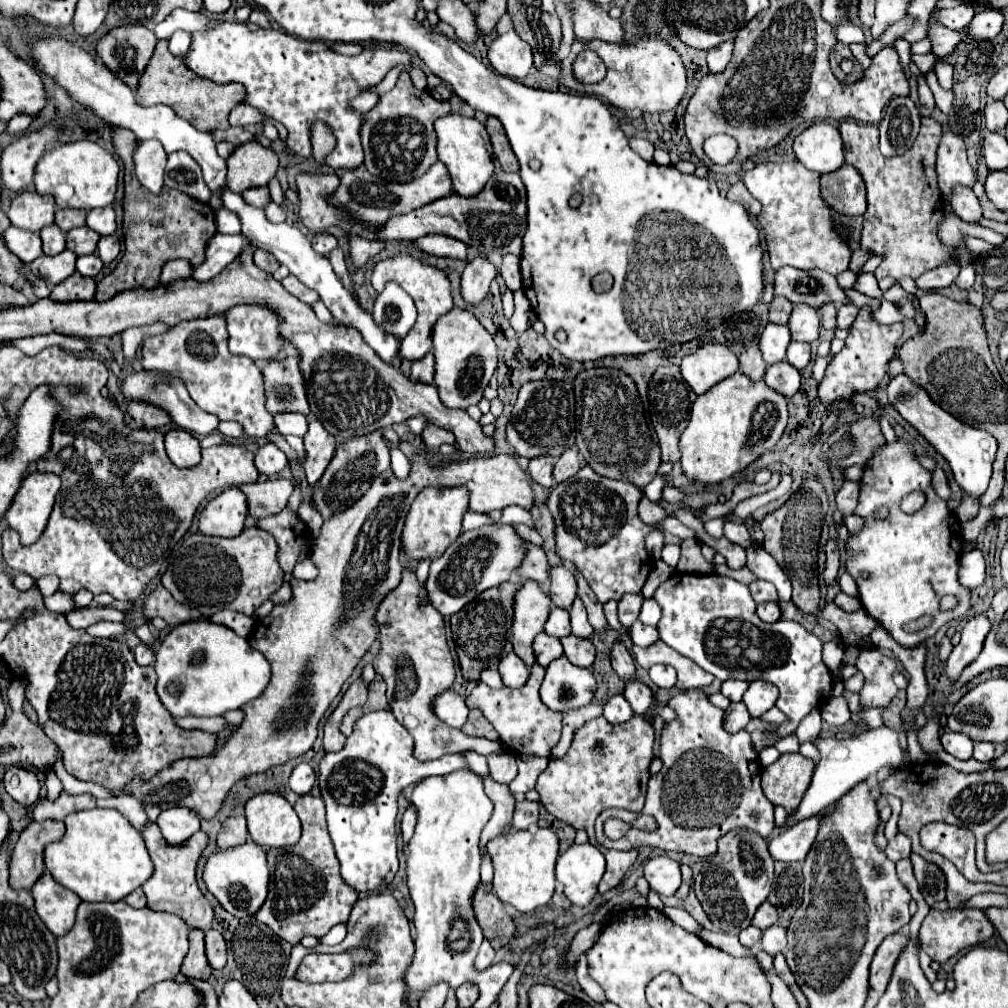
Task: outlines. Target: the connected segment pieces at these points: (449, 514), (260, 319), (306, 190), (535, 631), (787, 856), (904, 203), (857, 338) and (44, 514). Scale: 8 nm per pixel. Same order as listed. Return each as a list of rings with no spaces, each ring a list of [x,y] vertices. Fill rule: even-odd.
[[[425,487],[413,501],[405,529],[401,535],[403,551],[409,561],[417,563],[421,559],[437,559],[443,555],[443,551],[455,543],[455,539],[461,533],[461,521],[467,511],[469,499],[467,499],[467,487]]]
[[[235,305],[233,309],[225,311],[227,329],[229,329],[229,351],[235,355],[245,355],[253,361],[269,361],[273,359],[285,345],[279,325],[281,317],[277,311],[271,311],[263,305]]]
[[[301,171],[297,175],[299,191],[299,217],[311,231],[323,231],[331,225],[345,223],[347,217],[329,207],[327,195],[331,195],[339,185],[337,175],[315,175]]]
[[[525,581],[523,587],[515,595],[515,607],[513,607],[513,649],[525,661],[525,665],[529,665],[529,667],[535,663],[535,655],[533,655],[533,649],[531,649],[533,639],[535,639],[535,635],[539,635],[543,631],[543,625],[547,621],[549,611],[551,611],[551,597],[541,591],[539,583]]]
[[[809,817],[801,823],[795,823],[791,827],[787,827],[785,831],[777,833],[771,841],[769,841],[769,853],[775,861],[805,861],[805,855],[809,851],[809,847],[815,841],[819,829],[819,819],[817,817]]]
[[[923,117],[921,131],[919,131],[913,147],[907,153],[895,155],[895,157],[881,155],[879,131],[873,125],[843,121],[839,131],[841,131],[843,143],[845,143],[845,161],[861,173],[865,187],[867,187],[867,211],[863,215],[865,221],[863,221],[863,231],[861,231],[861,249],[883,257],[881,265],[875,269],[875,277],[877,279],[891,277],[895,281],[899,281],[901,277],[917,279],[925,271],[939,267],[943,261],[951,261],[955,249],[945,247],[937,237],[937,225],[943,217],[941,203],[939,203],[939,199],[943,199],[943,197],[941,197],[941,191],[937,185],[937,175],[935,175],[935,151],[937,151],[937,143],[941,139],[941,125],[933,117]]]
[[[863,307],[851,325],[851,333],[845,339],[845,347],[833,357],[829,363],[823,381],[819,383],[819,399],[823,403],[837,403],[837,401],[849,401],[853,393],[863,393],[869,389],[875,389],[881,379],[887,373],[889,361],[895,357],[895,343],[903,333],[901,323],[893,325],[881,325],[871,319],[871,309]]]
[[[35,471],[23,479],[5,515],[5,521],[19,533],[23,545],[29,547],[43,535],[59,487],[61,479],[53,473]]]

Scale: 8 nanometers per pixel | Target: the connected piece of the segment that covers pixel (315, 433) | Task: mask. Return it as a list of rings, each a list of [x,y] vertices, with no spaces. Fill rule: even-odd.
[[[317,419],[309,423],[309,431],[305,435],[305,451],[307,451],[307,457],[303,463],[305,477],[309,485],[315,485],[321,479],[323,471],[327,469],[331,455],[335,453],[333,435],[329,435]]]

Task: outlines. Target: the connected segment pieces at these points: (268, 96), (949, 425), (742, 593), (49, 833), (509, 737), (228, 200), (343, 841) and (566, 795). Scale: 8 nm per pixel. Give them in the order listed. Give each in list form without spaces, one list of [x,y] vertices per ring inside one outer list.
[[[175,9],[155,25],[153,31],[157,39],[169,39],[169,33],[179,29],[193,33],[191,49],[185,55],[187,67],[215,83],[241,83],[247,91],[247,105],[287,127],[287,145],[297,155],[311,157],[311,127],[315,121],[323,121],[337,139],[335,149],[325,157],[325,165],[351,169],[363,163],[363,147],[359,139],[359,127],[363,121],[361,113],[355,113],[349,107],[351,99],[377,85],[395,65],[411,65],[407,51],[395,47],[365,49],[357,57],[347,57],[335,53],[325,43],[295,39],[279,29],[249,31],[245,23],[231,21],[225,21],[217,29],[207,29],[207,23],[209,19],[201,11],[191,13],[187,9]]]
[[[903,373],[889,381],[889,385],[887,385],[887,399],[903,415],[903,419],[909,421],[949,461],[957,485],[967,495],[971,495],[971,497],[975,497],[979,501],[983,491],[987,491],[987,485],[989,485],[989,479],[991,479],[991,465],[995,461],[997,441],[987,431],[981,431],[981,429],[975,429],[971,425],[959,423],[959,419],[955,419],[947,411],[943,411],[939,405],[935,405],[927,397],[925,389],[915,385]]]
[[[675,571],[673,577],[659,585],[653,597],[663,609],[657,625],[659,637],[669,647],[689,657],[721,681],[743,679],[751,683],[761,679],[777,685],[777,707],[781,709],[783,695],[783,713],[789,721],[769,731],[777,731],[781,735],[793,733],[805,715],[827,701],[833,673],[821,659],[819,637],[795,621],[761,621],[755,613],[757,603],[753,601],[747,585],[717,573],[689,575]]]
[[[33,821],[29,823],[13,849],[9,863],[9,883],[13,889],[31,889],[35,881],[43,875],[43,851],[49,843],[55,843],[63,837],[65,825],[59,821]]]
[[[535,663],[531,669],[531,677],[525,683],[525,687],[491,689],[485,683],[479,683],[471,691],[471,695],[467,697],[467,705],[471,709],[477,707],[483,711],[483,715],[499,731],[503,747],[507,747],[507,751],[511,751],[515,755],[543,755],[543,757],[547,757],[551,747],[555,747],[555,743],[561,737],[561,713],[551,711],[539,699],[539,687],[541,687],[543,677],[545,677],[545,669],[539,663]]]
[[[227,189],[223,191],[223,207],[231,209],[231,211],[235,211],[235,213],[239,215],[239,219],[241,219],[241,233],[251,241],[253,247],[259,247],[259,249],[265,249],[265,251],[273,253],[273,255],[279,259],[281,265],[287,265],[287,267],[289,267],[291,275],[299,277],[301,283],[305,283],[307,287],[311,287],[311,289],[315,289],[315,291],[319,293],[321,301],[329,307],[329,311],[333,313],[335,319],[343,321],[345,325],[351,325],[351,327],[359,329],[361,335],[363,335],[363,339],[365,339],[365,343],[377,353],[377,357],[379,357],[381,361],[385,361],[387,365],[393,363],[393,359],[397,357],[397,351],[399,351],[399,341],[397,341],[397,337],[389,337],[389,335],[383,331],[383,327],[375,325],[371,313],[365,311],[365,309],[359,305],[359,301],[353,299],[353,295],[343,287],[343,283],[341,283],[339,277],[335,275],[331,263],[329,263],[323,255],[319,255],[319,253],[313,251],[311,241],[309,241],[307,235],[303,235],[297,227],[291,227],[291,225],[287,225],[287,223],[279,223],[279,225],[269,223],[267,217],[265,217],[265,213],[263,213],[261,209],[249,207],[249,205],[241,199],[241,195],[231,193],[231,191],[227,191]]]
[[[373,711],[363,715],[355,723],[353,735],[347,737],[347,745],[339,753],[325,753],[325,757],[319,763],[319,789],[327,805],[329,835],[335,845],[337,859],[341,863],[341,877],[349,887],[353,887],[357,893],[363,893],[387,887],[393,881],[399,869],[395,817],[397,817],[397,797],[401,789],[419,783],[425,777],[447,775],[457,769],[469,769],[463,753],[443,755],[441,759],[435,761],[417,761],[413,757],[413,739],[409,731],[395,719],[391,711]]]
[[[637,715],[625,725],[611,725],[603,717],[587,721],[575,731],[569,751],[561,759],[549,759],[549,767],[539,775],[535,787],[539,801],[559,821],[585,829],[589,843],[597,845],[593,823],[605,807],[643,807],[649,765],[655,759],[653,741],[653,725]]]

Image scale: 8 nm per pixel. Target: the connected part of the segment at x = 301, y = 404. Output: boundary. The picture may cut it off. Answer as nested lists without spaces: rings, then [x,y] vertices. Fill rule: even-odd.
[[[299,355],[285,357],[283,361],[269,361],[263,367],[267,411],[271,415],[295,411],[309,415],[309,403],[305,393],[305,379],[299,371]]]

